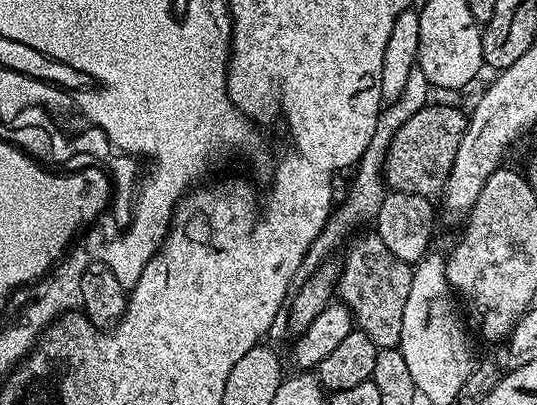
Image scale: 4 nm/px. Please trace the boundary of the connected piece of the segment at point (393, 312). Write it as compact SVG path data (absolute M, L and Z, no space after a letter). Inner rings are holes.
M377 233L371 235L363 235L360 239L352 238L350 240L351 248L347 251L347 256L343 259L343 267L341 263L341 270L337 275L337 295L342 303L351 310L351 318L354 326L374 341L375 346L380 347L398 347L401 341L401 317L405 317L405 301L409 298L409 285L413 285L413 267L412 264L405 262L401 257L397 257L397 253L392 253L389 250L389 245L385 245L385 241L381 241L381 237Z

